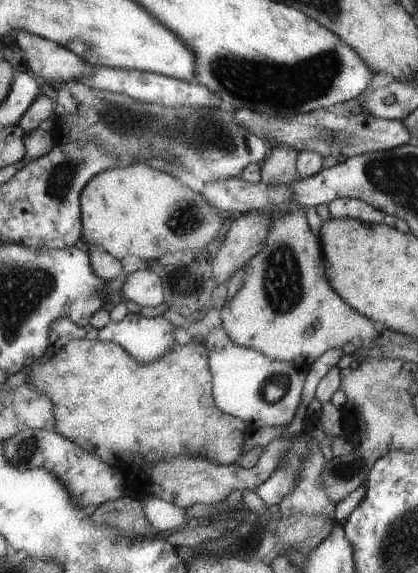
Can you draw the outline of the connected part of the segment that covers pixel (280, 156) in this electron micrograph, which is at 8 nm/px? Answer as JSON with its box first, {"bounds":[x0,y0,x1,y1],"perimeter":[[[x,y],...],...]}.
{"bounds":[261,146,299,185],"perimeter":[[[292,146],[272,148],[261,162],[261,182],[266,185],[291,185],[299,180],[299,151]]]}

